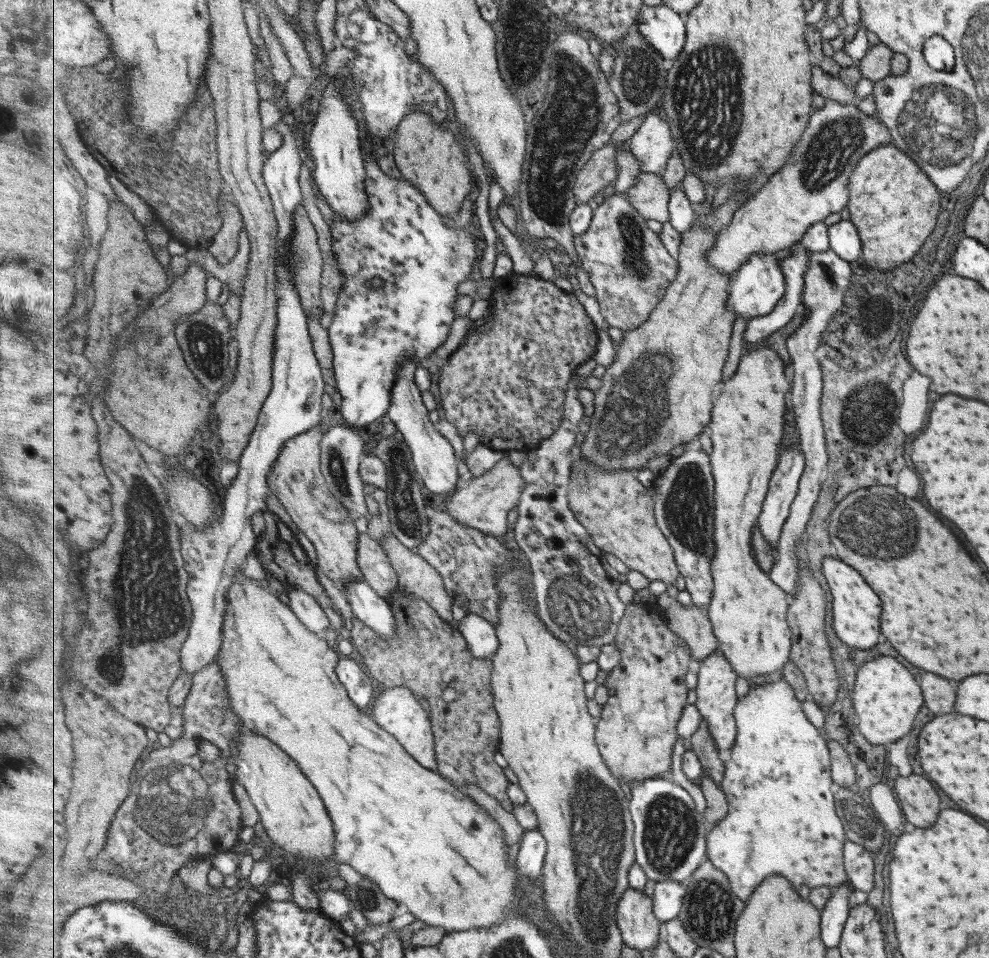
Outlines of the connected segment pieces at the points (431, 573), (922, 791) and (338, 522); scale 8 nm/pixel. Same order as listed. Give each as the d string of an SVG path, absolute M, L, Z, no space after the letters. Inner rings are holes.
M389 533L388 537L382 540L382 546L386 548L391 564L398 574L399 586L404 590L404 593L409 593L416 599L427 601L450 623L453 620L454 598L447 592L447 586L442 574L430 562L427 562L427 559L423 558L422 554L405 546L393 533Z
M907 776L897 778L893 788L899 806L909 824L917 828L927 828L935 822L939 812L939 798L933 786L923 776Z
M315 426L288 440L281 449L277 462L268 474L271 492L280 500L299 532L306 534L318 550L317 565L344 592L351 581L362 581L358 563L357 526L349 517L346 506L335 498L322 471L323 428Z

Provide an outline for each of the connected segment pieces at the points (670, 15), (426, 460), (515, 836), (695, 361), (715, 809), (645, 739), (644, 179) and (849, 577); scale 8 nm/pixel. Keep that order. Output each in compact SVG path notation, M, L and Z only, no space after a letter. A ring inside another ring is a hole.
M665 4L655 6L644 5L635 29L641 31L652 46L667 60L675 61L683 52L683 49L686 48L687 27L685 17Z
M408 358L399 371L394 392L392 393L392 405L387 414L396 428L403 434L406 443L410 446L416 464L417 472L421 475L423 485L435 494L451 494L461 486L459 479L459 464L457 454L451 442L439 432L437 425L429 420L429 410L423 404L421 389L416 382L416 370L419 364L414 358Z
M467 783L465 792L470 795L476 803L481 804L492 814L492 817L499 822L506 832L506 843L515 844L522 840L522 834L526 831L518 821L514 811L509 812L501 805L501 802L493 796L489 796L483 788L479 788L477 783Z
M699 219L690 229L682 236L678 277L670 284L665 298L648 321L637 330L625 333L624 339L615 343L615 361L602 378L603 386L594 392L595 413L577 453L583 460L604 469L637 471L646 467L648 460L669 454L679 444L691 442L711 421L715 391L722 382L733 338L733 324L737 320L737 314L727 310L733 276L723 274L708 261L708 252L715 247L718 233L703 228Z
M703 772L701 778L701 789L706 798L706 809L704 814L709 827L712 829L715 824L725 818L730 809L730 800L727 798L726 791L722 784L707 773Z
M631 602L627 607L627 614L624 614L618 626L618 636L615 637L614 643L621 651L622 660L620 665L608 673L606 679L609 701L602 706L602 715L597 720L597 743L608 768L616 778L624 779L631 787L635 781L669 777L673 748L679 738L679 720L688 705L689 688L686 677L692 658L687 641L668 625L668 620L658 604Z
M641 174L637 179L637 185L627 192L627 198L629 198L631 206L647 220L657 220L660 223L670 220L671 193L665 184L663 175Z
M828 556L822 560L821 574L823 574L827 588L831 593L832 628L835 636L857 650L867 650L877 644L879 638L879 612L881 602L871 592L871 588L863 582L863 578L847 564L843 564L836 556Z

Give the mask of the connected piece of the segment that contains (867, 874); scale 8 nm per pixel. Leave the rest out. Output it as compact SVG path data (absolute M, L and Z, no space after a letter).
M846 840L842 850L842 862L846 865L850 885L853 889L868 893L873 886L874 854L862 846Z

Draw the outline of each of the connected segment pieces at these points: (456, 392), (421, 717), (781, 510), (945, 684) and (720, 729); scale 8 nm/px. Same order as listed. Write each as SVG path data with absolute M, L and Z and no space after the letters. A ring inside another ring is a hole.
M512 272L511 274L500 277L494 290L494 298L490 301L490 312L493 323L491 330L478 330L474 327L467 337L467 342L459 347L452 355L443 363L440 378L440 389L442 394L442 404L446 412L446 420L457 428L460 438L470 432L479 433L482 444L492 447L495 450L507 452L509 450L528 451L537 447L541 442L546 441L553 433L562 425L562 418L566 413L566 398L570 388L570 382L573 378L574 370L578 368L582 362L589 361L593 358L593 354L597 352L597 344L599 344L599 336L597 336L597 328L595 322L591 320L591 316L585 312L585 306L579 302L579 298L573 293L567 293L561 290L554 280L543 280L535 277L533 274L520 275Z
M403 686L396 688L382 688L379 698L375 701L375 706L370 708L371 716L375 722L398 738L404 747L412 754L423 766L431 770L438 771L438 758L436 753L436 738L434 728L430 720L429 709L426 703Z
M801 444L791 445L781 453L778 468L770 482L770 492L764 502L763 512L758 518L757 527L763 531L772 547L778 550L778 542L793 501L799 492L800 480L806 471L806 454Z
M923 674L919 678L921 686L921 696L929 712L933 714L945 714L951 710L953 700L955 700L955 684L951 684L945 678L939 678L935 674Z
M711 654L707 660L700 662L698 682L696 689L696 705L709 726L711 736L717 741L720 750L732 748L738 737L738 723L736 722L737 698L737 672L733 670L731 662L725 660L725 654Z

